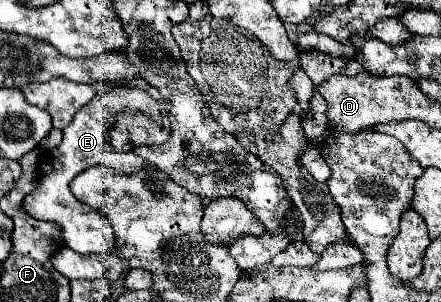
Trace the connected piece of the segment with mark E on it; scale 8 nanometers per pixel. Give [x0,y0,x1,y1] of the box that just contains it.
[22,86,162,254]

